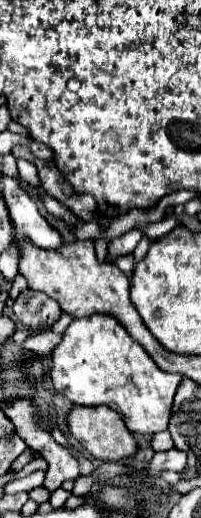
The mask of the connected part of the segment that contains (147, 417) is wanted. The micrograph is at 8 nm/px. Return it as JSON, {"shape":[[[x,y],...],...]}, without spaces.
{"shape":[[[92,314],[72,320],[62,342],[52,352],[50,376],[54,388],[72,404],[106,404],[122,414],[126,428],[132,434],[142,436],[168,430],[172,398],[182,380],[180,374],[160,370],[146,350],[140,348],[140,344],[136,344],[130,334],[106,314]]]}

